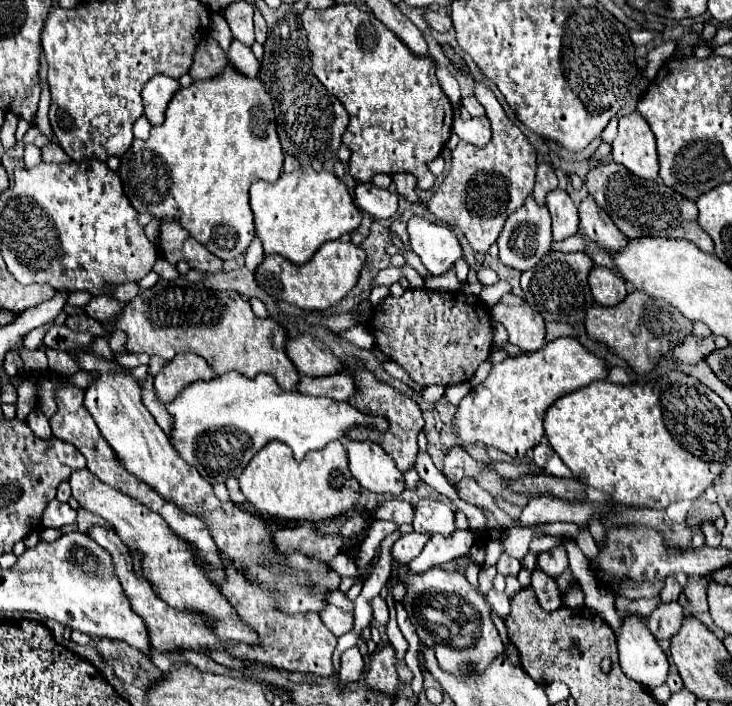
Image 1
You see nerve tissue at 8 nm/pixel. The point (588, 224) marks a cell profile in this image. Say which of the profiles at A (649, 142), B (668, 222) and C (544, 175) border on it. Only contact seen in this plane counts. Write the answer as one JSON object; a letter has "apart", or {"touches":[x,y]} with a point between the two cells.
{"A":"apart","B":{"touches":[609,216]},"C":"apart"}

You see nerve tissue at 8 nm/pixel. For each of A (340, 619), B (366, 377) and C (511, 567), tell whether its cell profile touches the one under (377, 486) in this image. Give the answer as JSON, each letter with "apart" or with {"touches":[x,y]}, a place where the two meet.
{"A":"apart","B":{"touches":[383,448]},"C":"apart"}

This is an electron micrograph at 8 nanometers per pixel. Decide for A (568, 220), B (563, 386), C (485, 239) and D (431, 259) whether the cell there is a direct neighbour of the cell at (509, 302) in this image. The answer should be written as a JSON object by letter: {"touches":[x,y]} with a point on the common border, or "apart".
{"A":"apart","B":{"touches":[535,350]},"C":"apart","D":"apart"}

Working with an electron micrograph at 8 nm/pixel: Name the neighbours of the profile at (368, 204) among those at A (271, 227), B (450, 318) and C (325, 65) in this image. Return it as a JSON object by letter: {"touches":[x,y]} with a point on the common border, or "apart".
{"A":{"touches":[355,203]},"B":"apart","C":{"touches":[363,181]}}

